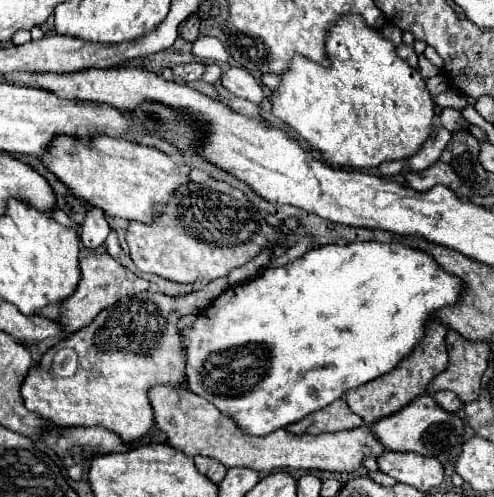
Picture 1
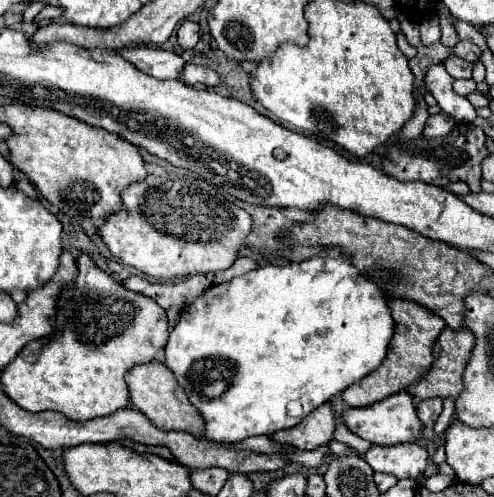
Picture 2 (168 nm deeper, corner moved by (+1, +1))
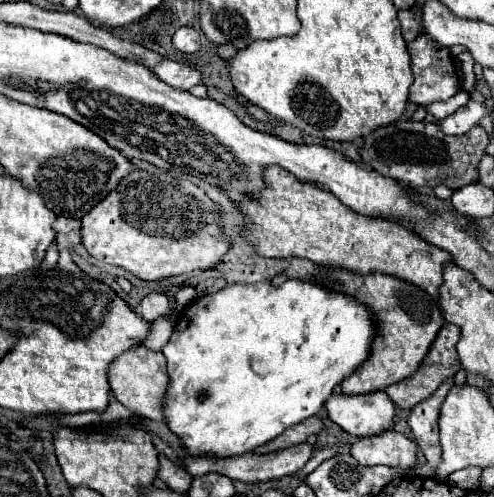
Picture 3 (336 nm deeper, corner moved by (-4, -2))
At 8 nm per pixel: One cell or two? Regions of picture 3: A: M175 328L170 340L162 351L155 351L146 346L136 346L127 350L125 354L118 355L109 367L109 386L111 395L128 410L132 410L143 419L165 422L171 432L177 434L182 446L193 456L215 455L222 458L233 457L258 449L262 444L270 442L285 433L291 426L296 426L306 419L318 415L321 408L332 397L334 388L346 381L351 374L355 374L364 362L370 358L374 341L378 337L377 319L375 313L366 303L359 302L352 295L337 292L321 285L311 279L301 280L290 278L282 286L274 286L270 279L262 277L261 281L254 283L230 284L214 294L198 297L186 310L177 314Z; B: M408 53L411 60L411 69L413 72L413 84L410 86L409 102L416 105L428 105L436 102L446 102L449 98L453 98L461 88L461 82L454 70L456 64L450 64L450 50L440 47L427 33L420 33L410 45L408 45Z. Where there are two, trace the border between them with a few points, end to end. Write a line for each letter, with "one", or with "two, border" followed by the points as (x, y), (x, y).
A: two, border (162, 351), (166, 360), (167, 376), (169, 378), (169, 384), (163, 399), (165, 421)
B: one

